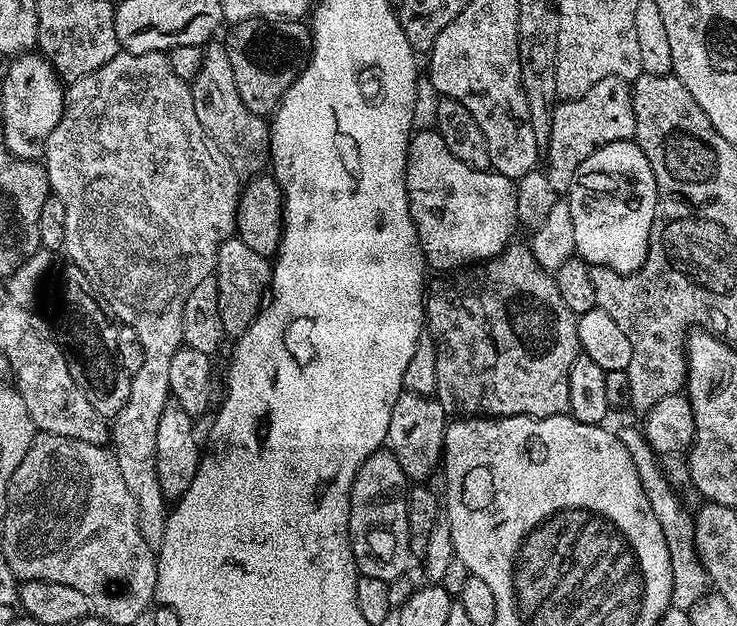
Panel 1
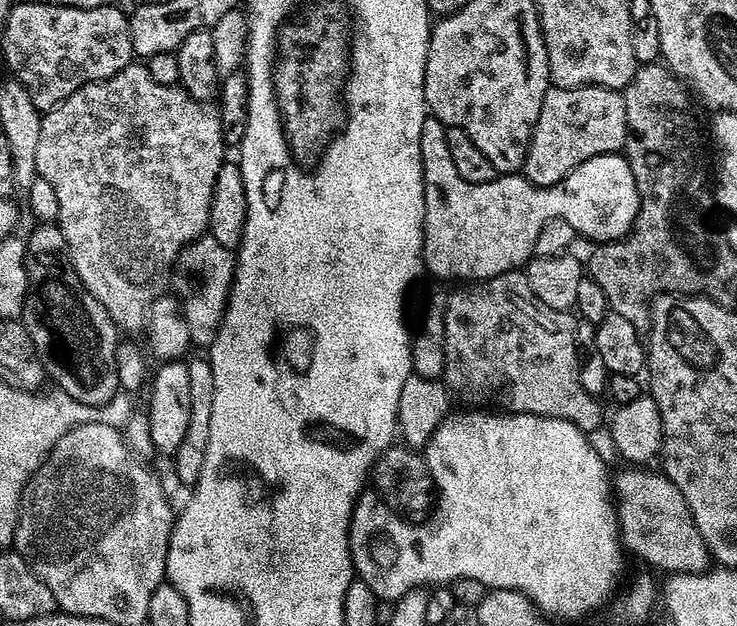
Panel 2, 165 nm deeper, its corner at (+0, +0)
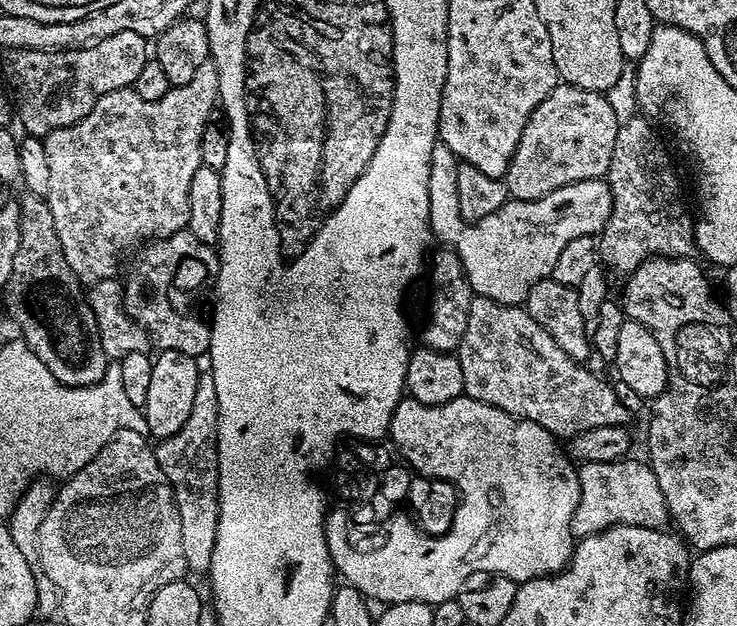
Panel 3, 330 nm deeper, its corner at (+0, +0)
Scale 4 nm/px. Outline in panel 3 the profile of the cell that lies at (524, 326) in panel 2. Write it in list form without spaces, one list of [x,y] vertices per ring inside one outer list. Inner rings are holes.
[[[473,295],[466,314],[466,334],[458,349],[462,366],[462,382],[467,396],[486,402],[519,420],[529,420],[557,438],[571,438],[579,432],[594,430],[598,426],[627,425],[628,408],[620,396],[600,376],[595,376],[581,361],[570,358],[550,334],[534,318],[527,307],[499,304],[485,296]]]

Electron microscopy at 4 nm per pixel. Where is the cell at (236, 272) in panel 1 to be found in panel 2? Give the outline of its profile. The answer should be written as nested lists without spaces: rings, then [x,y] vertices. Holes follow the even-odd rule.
[[[202,235],[180,251],[170,284],[176,287],[174,292],[178,297],[180,311],[184,313],[190,338],[197,349],[207,350],[215,342],[216,332],[224,320],[224,310],[228,307],[228,295],[235,273],[236,257],[233,249],[222,246],[212,236]]]

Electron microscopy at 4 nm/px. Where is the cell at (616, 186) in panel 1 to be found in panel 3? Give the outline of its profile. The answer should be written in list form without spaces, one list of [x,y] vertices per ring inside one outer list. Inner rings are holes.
[[[437,143],[430,154],[430,226],[432,236],[440,239],[445,248],[456,252],[464,267],[464,279],[468,281],[473,293],[485,296],[499,304],[523,305],[528,299],[530,290],[540,280],[551,277],[554,262],[562,252],[566,242],[574,238],[596,236],[604,231],[606,222],[612,213],[612,191],[607,179],[583,180],[570,186],[562,186],[537,200],[509,199],[494,214],[486,214],[471,222],[465,220],[458,202],[458,161],[450,146]]]

